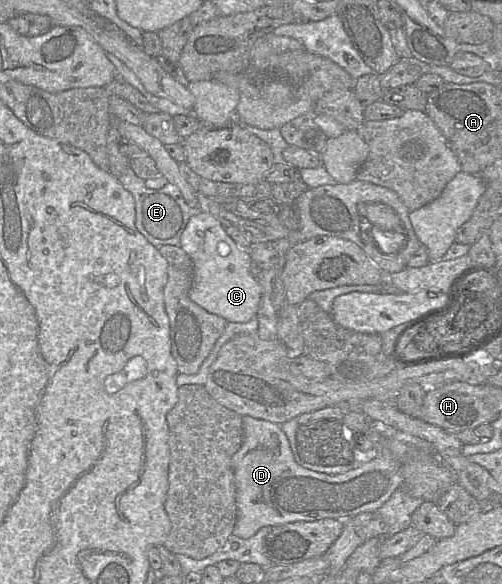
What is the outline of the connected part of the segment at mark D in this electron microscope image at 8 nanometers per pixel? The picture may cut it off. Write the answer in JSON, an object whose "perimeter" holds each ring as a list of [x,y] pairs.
{"perimeter":[[[242,416],[243,440],[239,450],[232,457],[235,477],[235,499],[237,506],[233,534],[248,539],[262,527],[278,526],[298,521],[316,521],[331,518],[341,521],[354,518],[364,512],[378,510],[400,487],[404,485],[401,464],[387,449],[382,449],[373,460],[343,474],[319,473],[300,466],[294,458],[289,440],[279,424]]]}

